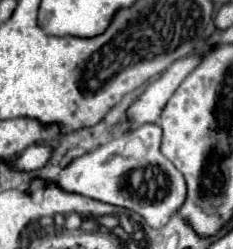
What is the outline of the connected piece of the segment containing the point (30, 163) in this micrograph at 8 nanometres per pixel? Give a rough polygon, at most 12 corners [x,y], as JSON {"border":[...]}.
{"border":[[30,145],[18,159],[18,169],[40,169],[50,147]]}

